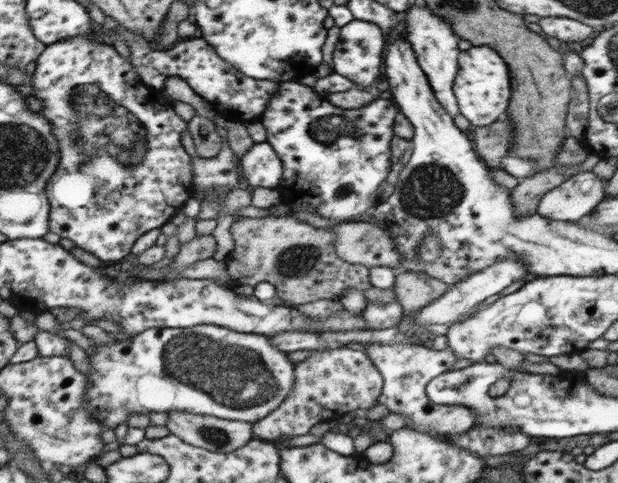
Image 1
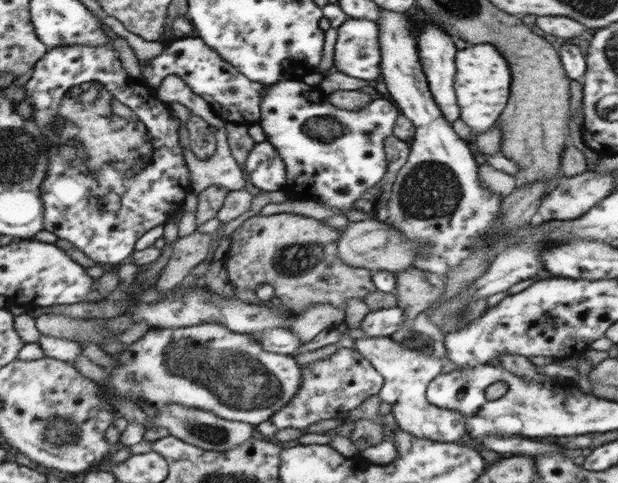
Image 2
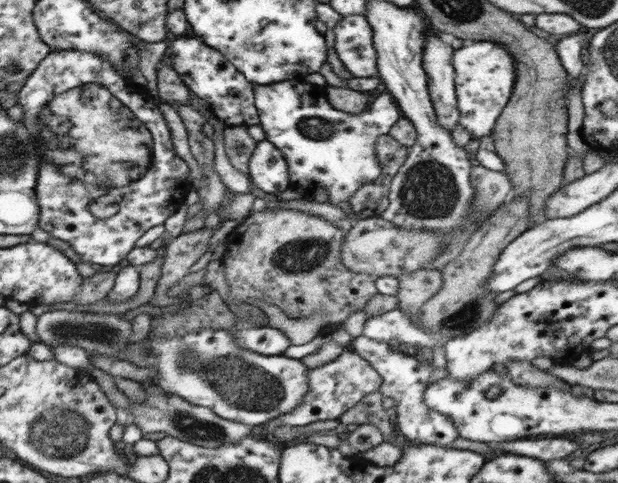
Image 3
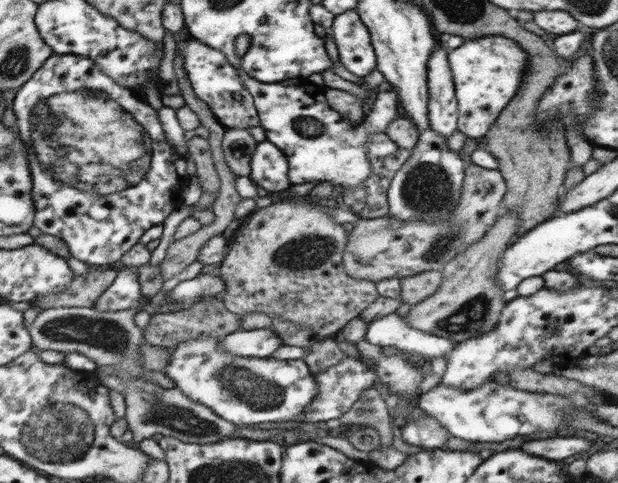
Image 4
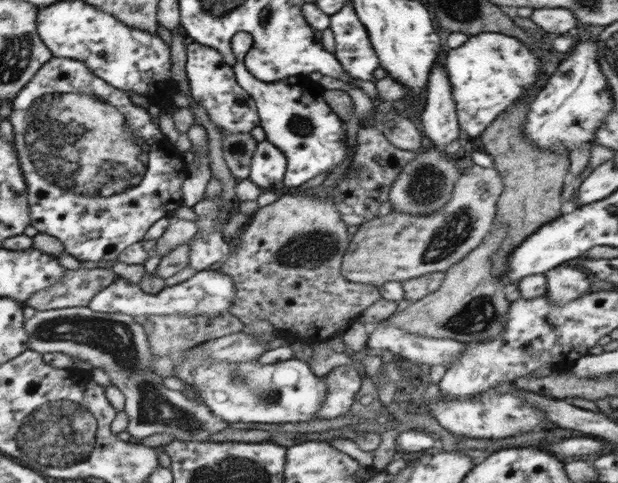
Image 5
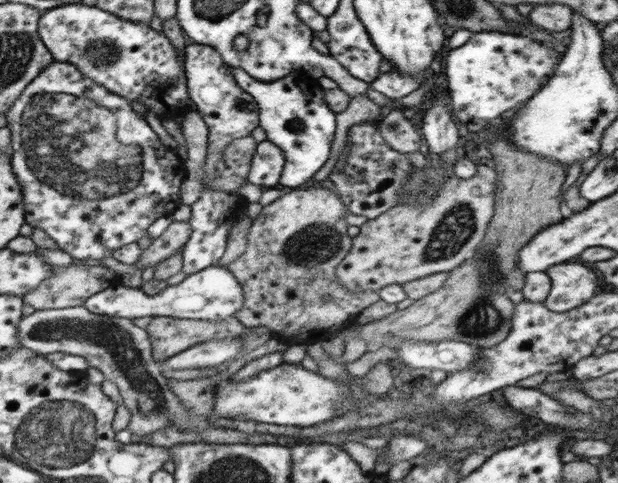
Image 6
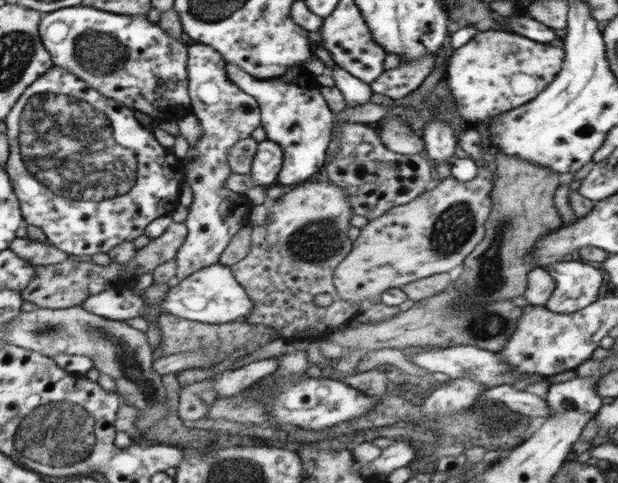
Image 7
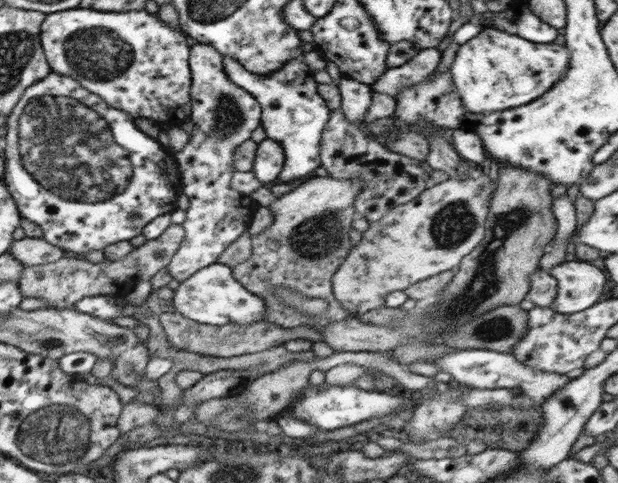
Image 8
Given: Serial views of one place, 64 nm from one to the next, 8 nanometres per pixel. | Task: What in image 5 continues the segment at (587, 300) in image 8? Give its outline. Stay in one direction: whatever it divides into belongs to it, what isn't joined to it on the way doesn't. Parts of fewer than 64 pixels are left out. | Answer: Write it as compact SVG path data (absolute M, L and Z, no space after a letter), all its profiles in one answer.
M562 265L545 272L548 282L548 301L554 305L564 305L572 299L590 292L593 288L590 285L589 276L581 270Z

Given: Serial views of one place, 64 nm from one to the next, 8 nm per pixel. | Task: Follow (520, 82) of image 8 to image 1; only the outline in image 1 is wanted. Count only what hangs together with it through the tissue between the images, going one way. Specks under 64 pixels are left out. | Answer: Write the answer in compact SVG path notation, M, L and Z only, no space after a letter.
M472 46L460 51L458 74L454 82L454 95L459 113L465 116L472 128L493 124L509 108L511 94L511 72L504 59L489 46Z

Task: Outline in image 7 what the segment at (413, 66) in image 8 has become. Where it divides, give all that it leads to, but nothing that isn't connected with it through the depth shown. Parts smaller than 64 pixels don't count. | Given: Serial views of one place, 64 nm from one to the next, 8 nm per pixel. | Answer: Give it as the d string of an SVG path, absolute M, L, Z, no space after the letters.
M428 54L416 62L401 64L398 68L386 70L372 84L374 92L399 99L412 94L435 68L434 54Z

